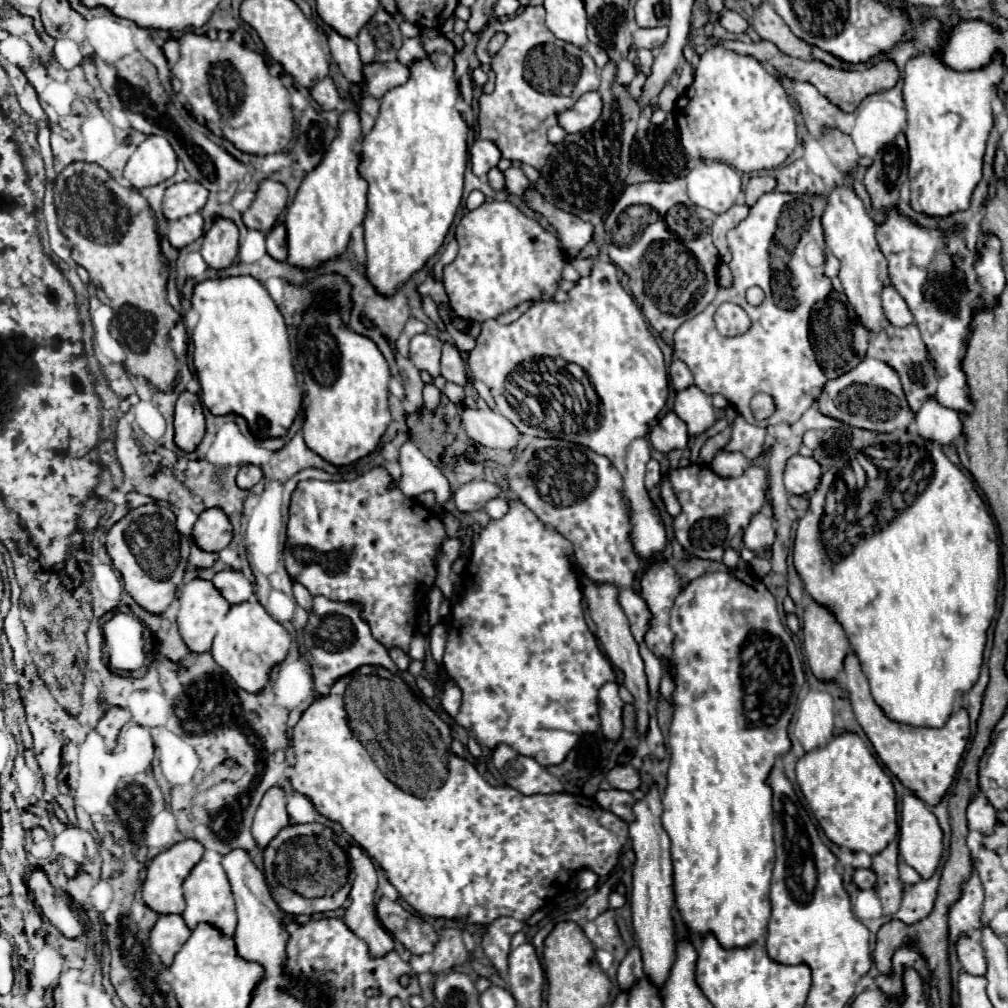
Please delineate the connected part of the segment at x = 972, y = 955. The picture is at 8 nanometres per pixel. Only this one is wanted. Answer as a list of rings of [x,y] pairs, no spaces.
[[[964,936],[958,940],[958,958],[966,972],[972,976],[984,976],[986,974],[986,958],[984,948],[980,946],[976,936]]]

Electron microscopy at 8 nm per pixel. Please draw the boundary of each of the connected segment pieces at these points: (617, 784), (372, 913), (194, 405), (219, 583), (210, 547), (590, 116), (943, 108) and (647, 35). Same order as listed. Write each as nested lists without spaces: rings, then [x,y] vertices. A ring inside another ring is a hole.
[[[632,764],[616,766],[606,774],[606,780],[610,782],[612,788],[634,792],[640,786],[640,772]]]
[[[352,846],[348,850],[348,856],[354,864],[354,870],[356,870],[356,878],[354,878],[354,884],[352,884],[352,890],[350,890],[350,906],[346,908],[344,912],[344,924],[358,936],[362,938],[366,944],[368,944],[368,950],[370,950],[370,956],[374,958],[380,958],[380,956],[386,956],[390,950],[394,950],[394,940],[392,936],[386,932],[386,928],[382,928],[378,916],[376,916],[376,910],[374,910],[374,894],[376,894],[376,868],[372,864],[372,860],[362,852],[362,848],[358,846]]]
[[[182,392],[174,410],[174,442],[182,452],[194,452],[204,436],[204,414],[196,394]]]
[[[224,570],[218,572],[212,578],[212,584],[216,586],[216,590],[230,602],[230,604],[242,604],[246,600],[252,598],[254,588],[252,584],[244,578],[242,572],[238,570]]]
[[[218,508],[202,512],[192,528],[192,538],[200,550],[220,552],[232,540],[232,528],[228,516]]]
[[[586,92],[578,98],[578,102],[558,116],[560,126],[572,134],[590,128],[598,116],[602,114],[602,98],[598,92]]]
[[[916,56],[906,64],[904,72],[904,104],[908,112],[908,178],[910,178],[910,206],[916,212],[926,216],[944,218],[954,212],[966,210],[970,206],[970,198],[974,188],[982,178],[982,156],[986,148],[988,134],[994,124],[992,116],[992,100],[996,96],[996,84],[1000,84],[1004,76],[1002,56],[996,56],[988,66],[970,72],[954,72],[938,56]]]
[[[660,26],[660,28],[638,28],[634,30],[634,46],[636,48],[660,48],[666,42],[668,36],[668,28]]]

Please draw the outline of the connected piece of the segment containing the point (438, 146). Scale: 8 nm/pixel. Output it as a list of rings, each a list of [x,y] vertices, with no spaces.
[[[424,30],[426,58],[410,66],[410,80],[382,96],[380,116],[362,140],[358,174],[368,182],[368,210],[362,222],[366,242],[366,276],[382,296],[392,296],[400,284],[424,268],[442,246],[462,200],[462,182],[468,162],[466,122],[454,110],[458,82],[454,80],[454,46],[438,30]]]

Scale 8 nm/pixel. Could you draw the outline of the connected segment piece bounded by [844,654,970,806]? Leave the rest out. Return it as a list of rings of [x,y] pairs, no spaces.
[[[848,654],[844,660],[844,682],[856,720],[866,732],[868,740],[872,742],[878,758],[886,764],[886,768],[892,774],[896,774],[896,778],[910,792],[914,792],[914,796],[918,796],[928,806],[936,806],[946,794],[946,790],[952,786],[958,770],[958,762],[966,750],[968,736],[970,736],[968,712],[960,708],[956,714],[950,716],[950,720],[942,728],[914,728],[908,724],[898,724],[888,720],[880,710],[880,706],[874,702],[868,680],[854,654]]]

